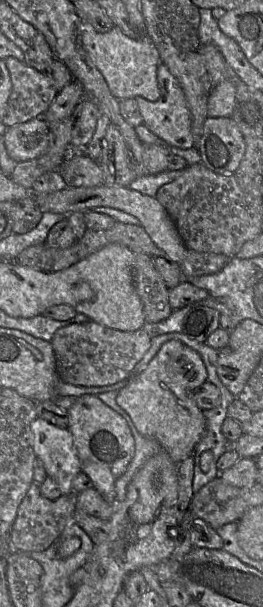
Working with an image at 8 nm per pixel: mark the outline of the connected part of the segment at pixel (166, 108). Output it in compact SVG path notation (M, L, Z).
M163 63L158 65L157 82L160 90L160 97L157 101L149 101L140 96L134 98L142 115L143 124L169 146L181 149L194 147L195 137L192 133L191 115L187 99L179 83Z

